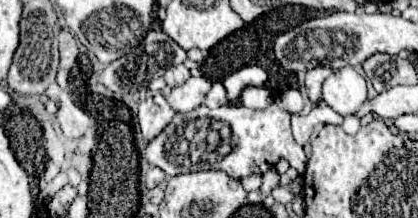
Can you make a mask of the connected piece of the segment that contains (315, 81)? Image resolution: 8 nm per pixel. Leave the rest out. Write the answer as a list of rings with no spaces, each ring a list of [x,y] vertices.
[[[316,67],[306,73],[306,89],[308,89],[308,97],[312,103],[322,101],[322,83],[330,73],[332,73],[332,69],[328,69],[328,67]]]

